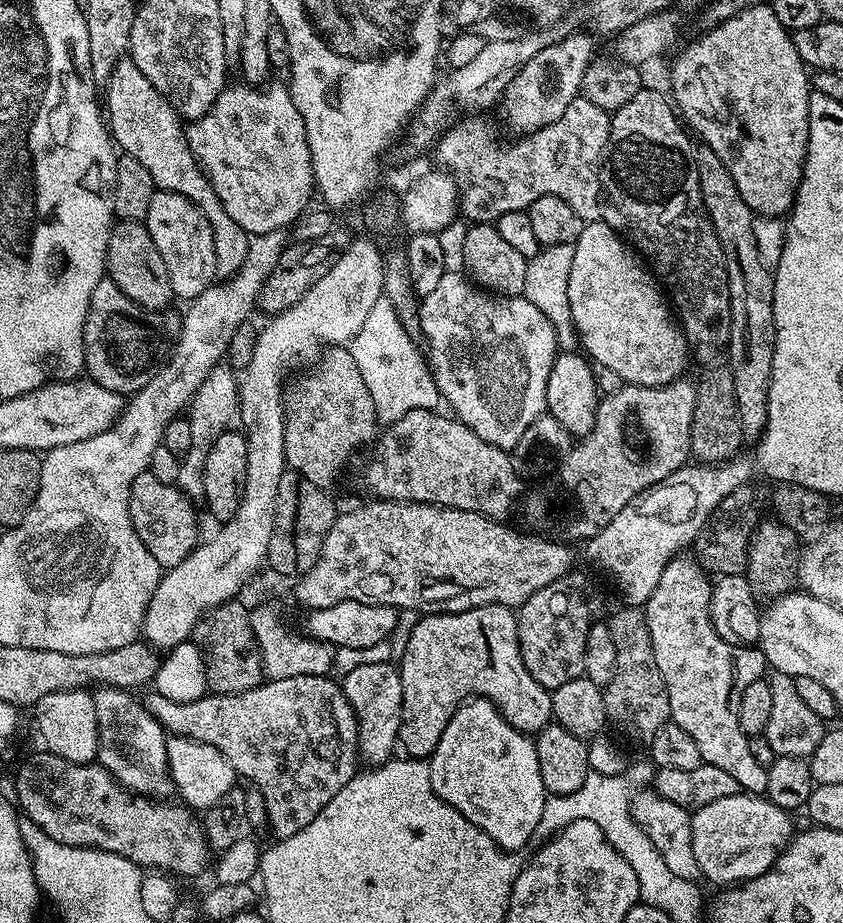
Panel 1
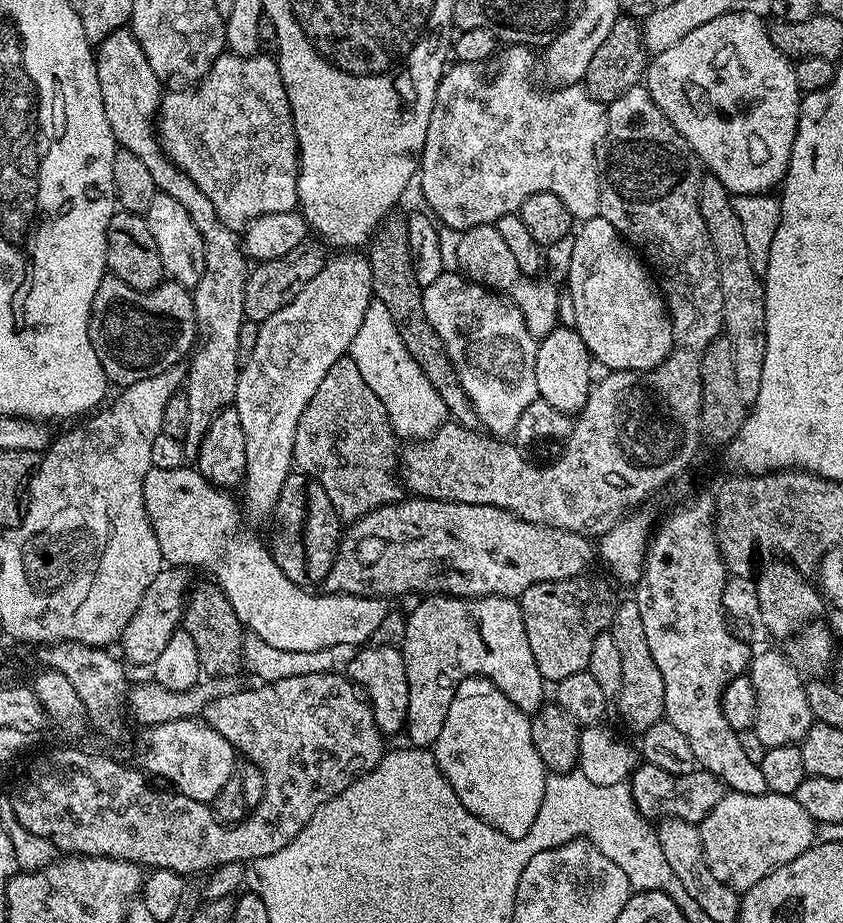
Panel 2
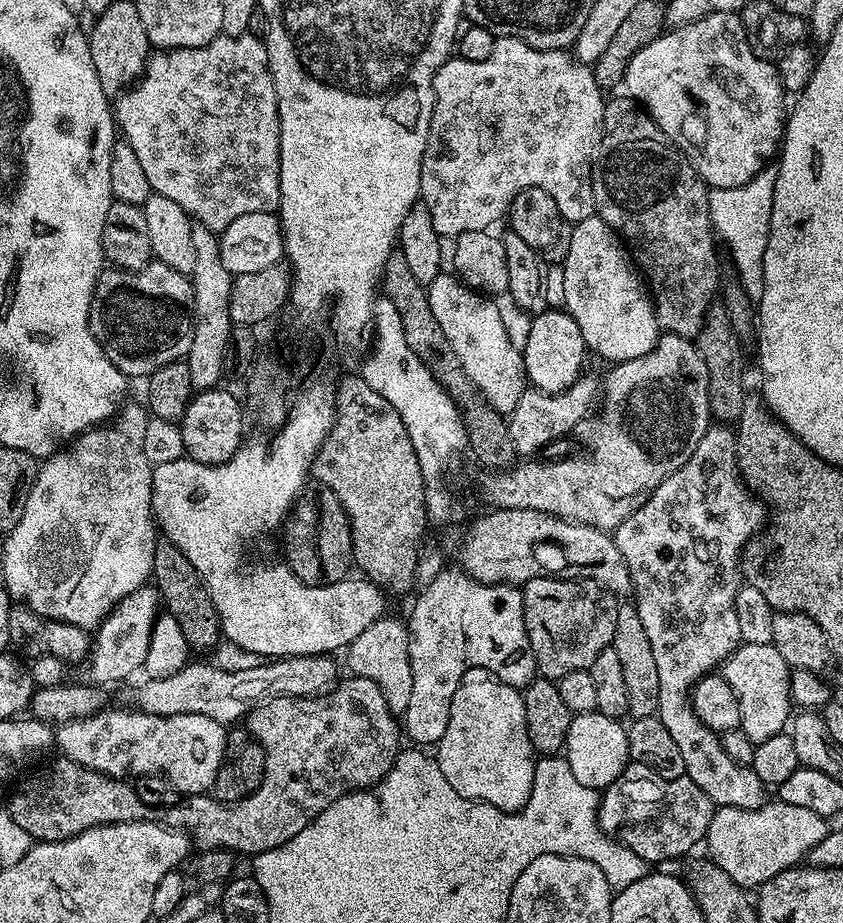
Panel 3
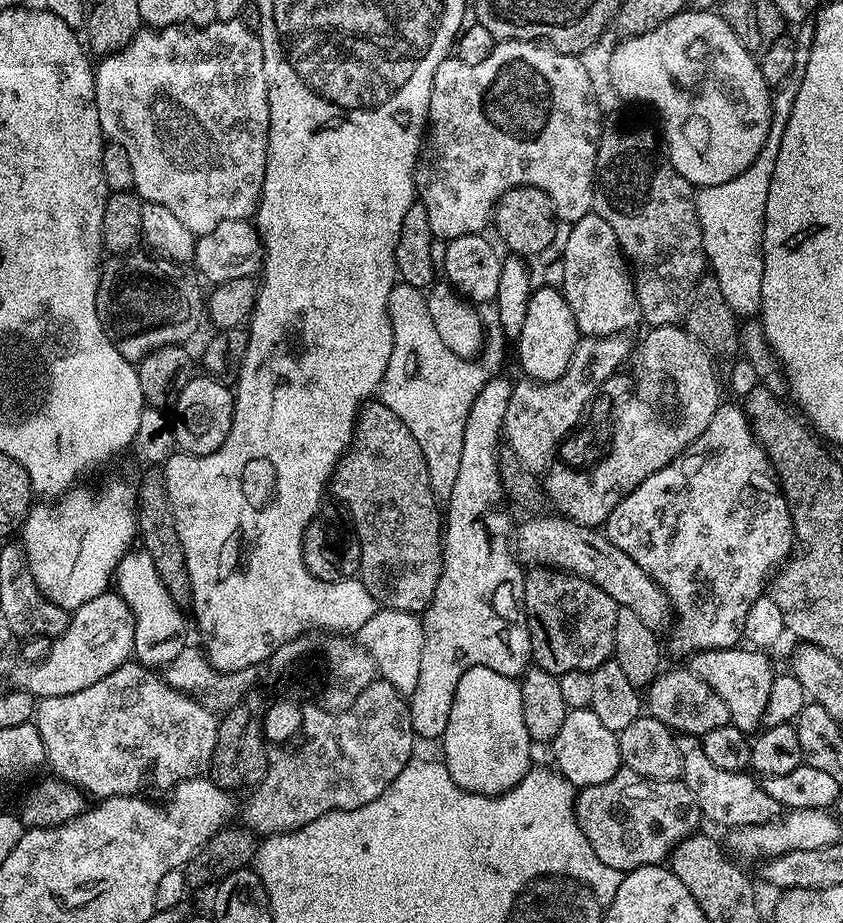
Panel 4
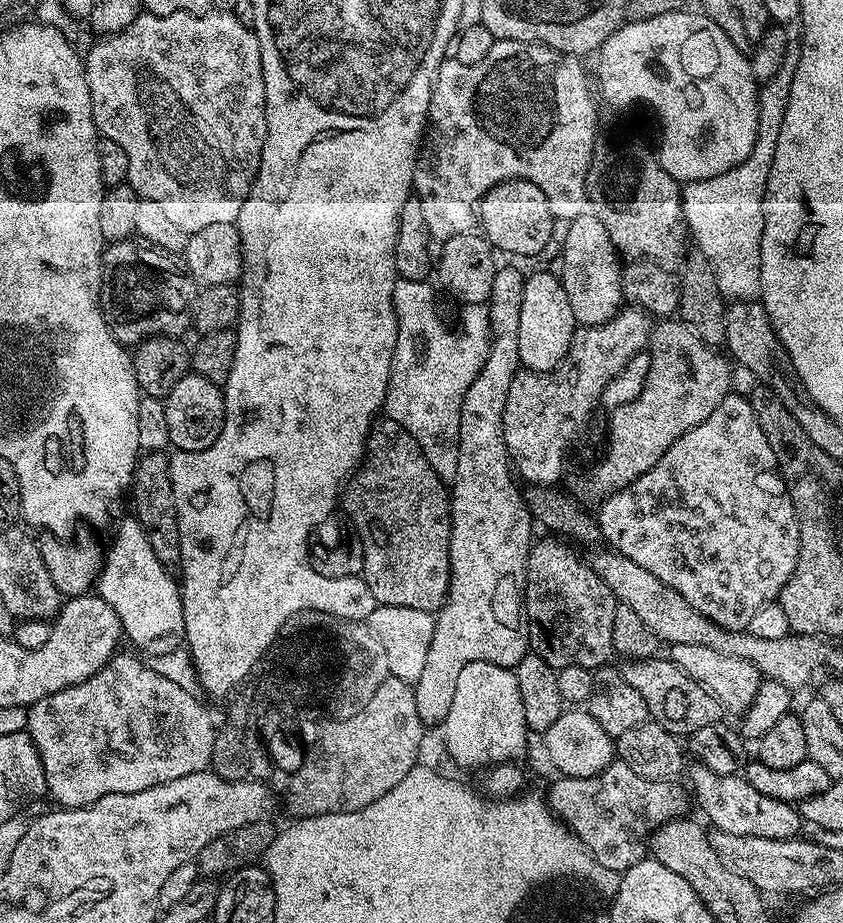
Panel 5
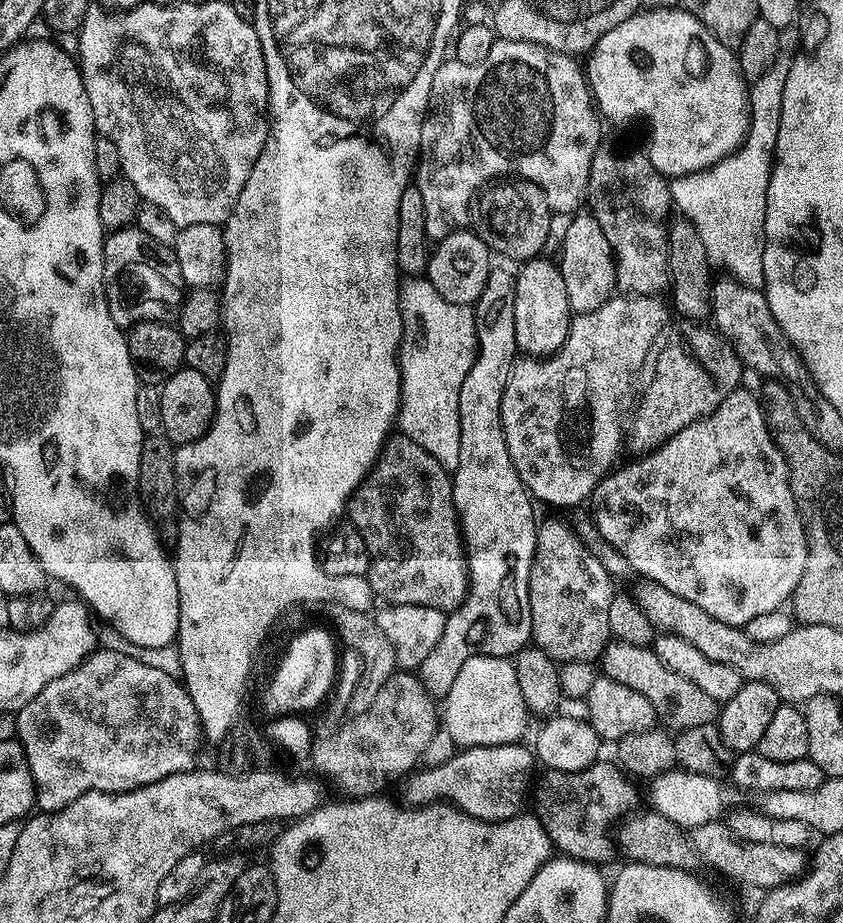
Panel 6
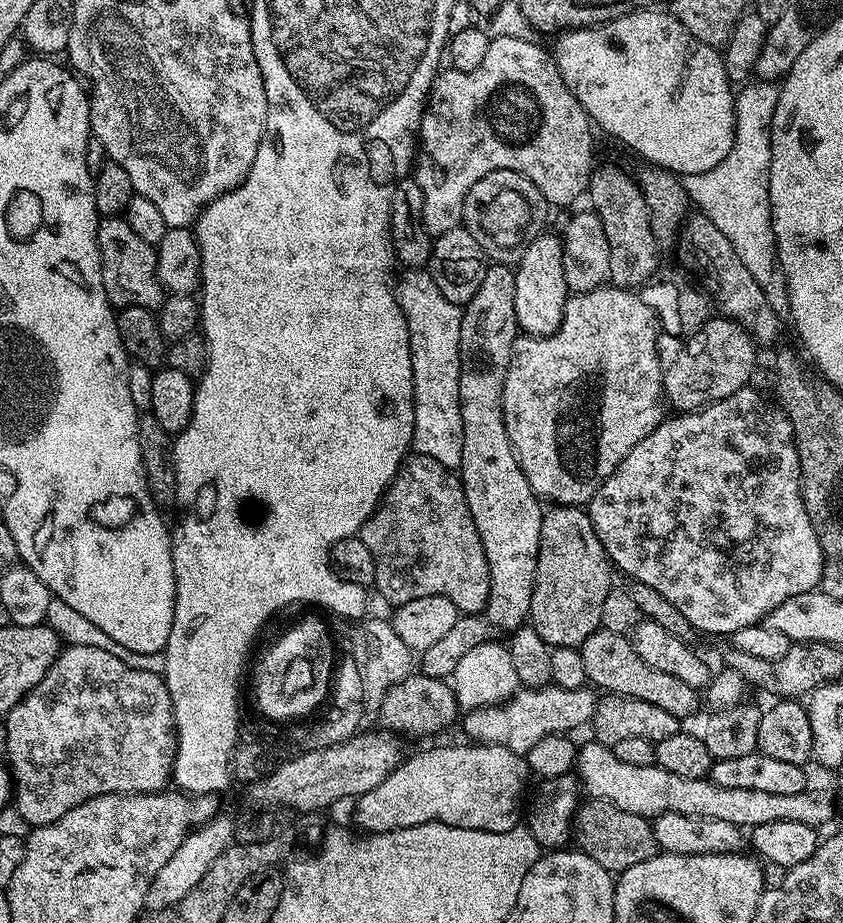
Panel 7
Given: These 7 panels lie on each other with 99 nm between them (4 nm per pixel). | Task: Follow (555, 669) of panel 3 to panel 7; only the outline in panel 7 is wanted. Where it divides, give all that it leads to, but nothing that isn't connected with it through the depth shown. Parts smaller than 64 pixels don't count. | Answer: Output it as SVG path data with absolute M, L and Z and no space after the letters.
M561 504L549 509L544 512L542 530L538 534L540 545L528 620L530 627L538 630L538 638L542 638L552 648L579 648L582 642L586 642L586 638L590 638L590 634L594 634L601 627L602 605L606 602L606 594L614 586L614 565L608 559L592 525L592 519L583 507Z

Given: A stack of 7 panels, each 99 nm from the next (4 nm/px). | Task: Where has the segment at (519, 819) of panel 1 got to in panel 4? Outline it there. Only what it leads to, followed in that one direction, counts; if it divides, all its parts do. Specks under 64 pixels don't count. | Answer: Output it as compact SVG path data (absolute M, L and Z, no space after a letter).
M474 666L458 678L450 722L442 737L442 763L459 788L483 796L503 796L533 767L532 748L526 722L522 722L522 694L519 683L498 670Z

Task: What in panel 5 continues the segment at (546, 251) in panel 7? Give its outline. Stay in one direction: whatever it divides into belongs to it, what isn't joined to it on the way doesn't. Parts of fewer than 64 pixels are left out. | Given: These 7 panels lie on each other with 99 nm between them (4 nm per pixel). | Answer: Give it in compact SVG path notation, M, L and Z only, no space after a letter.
M536 270L522 290L522 319L518 326L518 354L530 372L550 372L566 358L578 327L570 298L566 298L561 277L552 270Z

